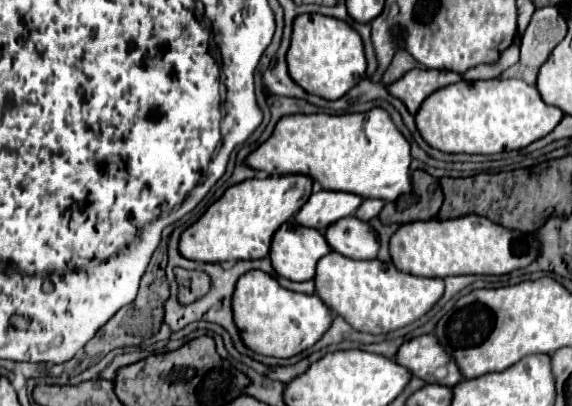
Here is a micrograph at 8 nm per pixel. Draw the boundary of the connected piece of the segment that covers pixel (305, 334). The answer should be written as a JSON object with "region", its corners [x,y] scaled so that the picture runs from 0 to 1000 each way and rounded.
{"region":[[[437,665],[420,680],[406,724],[406,773],[430,857],[448,872],[507,882],[552,847],[580,798],[580,768],[552,724],[521,724],[493,709],[458,665]]]}

